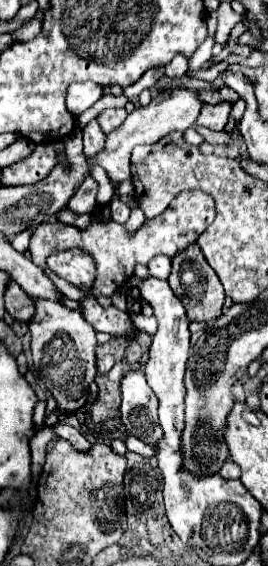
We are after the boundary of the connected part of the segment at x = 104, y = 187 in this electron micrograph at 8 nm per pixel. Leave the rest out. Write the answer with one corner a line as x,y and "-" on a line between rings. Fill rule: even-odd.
98,166
98,185
98,197
96,197
96,201
98,201
98,205
108,205
110,199
112,199
112,195
114,195
114,185
110,183
105,170
101,166

